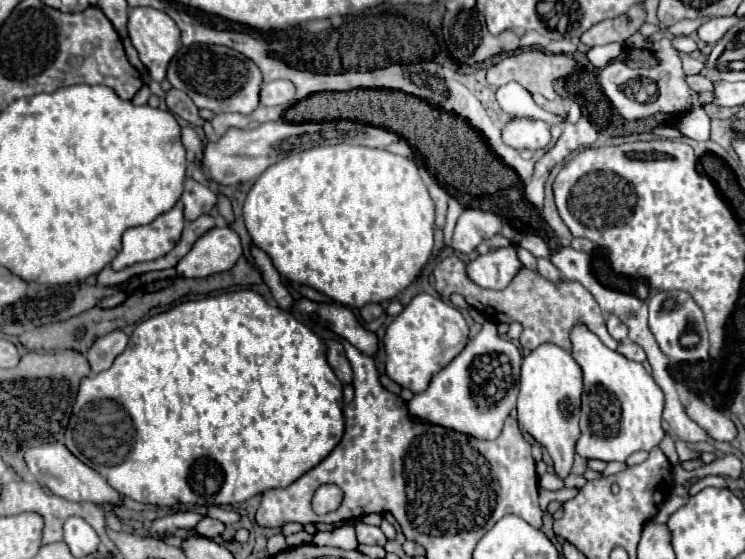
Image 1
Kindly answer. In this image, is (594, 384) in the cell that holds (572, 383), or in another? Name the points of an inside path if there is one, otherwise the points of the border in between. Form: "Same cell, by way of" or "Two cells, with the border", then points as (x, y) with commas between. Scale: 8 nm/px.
Two cells, with the border (571, 353), (577, 364), (581, 366), (584, 382), (579, 420), (580, 436), (575, 442), (576, 456)

